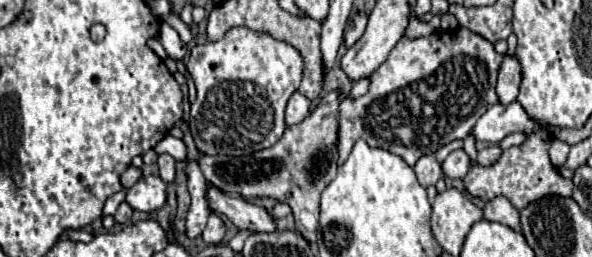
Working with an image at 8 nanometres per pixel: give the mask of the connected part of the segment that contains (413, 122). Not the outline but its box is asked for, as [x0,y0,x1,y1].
[339,27,503,167]

